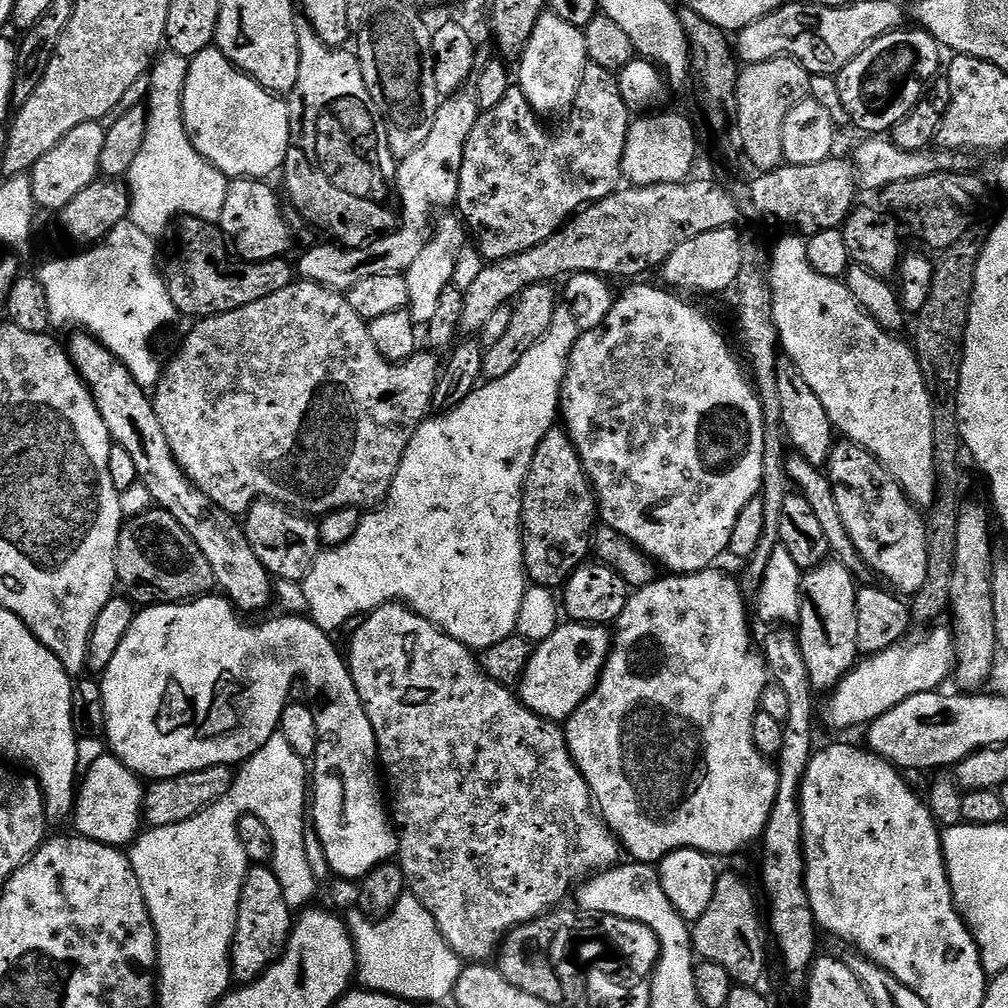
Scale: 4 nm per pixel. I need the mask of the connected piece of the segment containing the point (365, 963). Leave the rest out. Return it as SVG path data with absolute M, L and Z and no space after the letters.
M406 894L394 906L394 910L386 918L370 920L363 912L353 910L346 916L348 931L352 933L352 945L356 947L356 976L361 980L363 987L370 992L384 992L388 996L396 996L399 1000L410 1000L417 1005L436 1004L453 995L456 983L460 977L462 961L460 955L442 938L438 930L438 922L418 902L418 898Z

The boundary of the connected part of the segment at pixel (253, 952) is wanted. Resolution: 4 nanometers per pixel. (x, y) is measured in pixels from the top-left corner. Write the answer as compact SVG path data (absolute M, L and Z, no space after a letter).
M268 866L249 867L238 902L238 918L232 939L232 979L237 985L257 980L271 964L276 963L288 946L288 937L294 927L294 912L288 907L282 882Z

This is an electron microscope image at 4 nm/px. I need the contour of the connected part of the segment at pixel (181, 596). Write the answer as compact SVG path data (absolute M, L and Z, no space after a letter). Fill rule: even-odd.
M152 506L120 525L116 547L116 579L137 605L182 604L207 596L217 587L214 572L194 538L170 513Z

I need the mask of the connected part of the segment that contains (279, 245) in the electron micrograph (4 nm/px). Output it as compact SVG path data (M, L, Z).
M233 179L226 190L226 206L222 206L218 227L241 260L279 260L289 255L292 236L284 217L285 205L282 200L280 205L275 190L268 184L263 179Z

